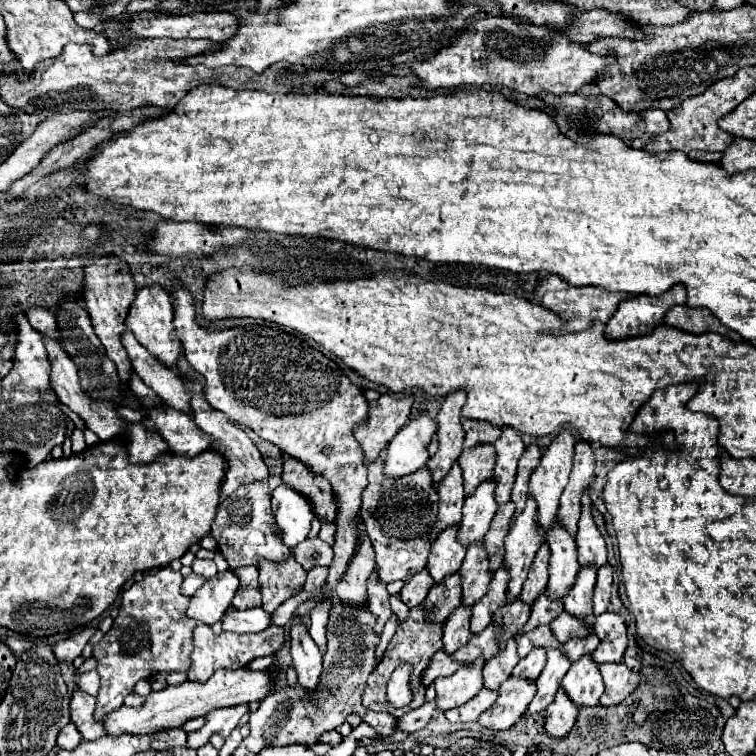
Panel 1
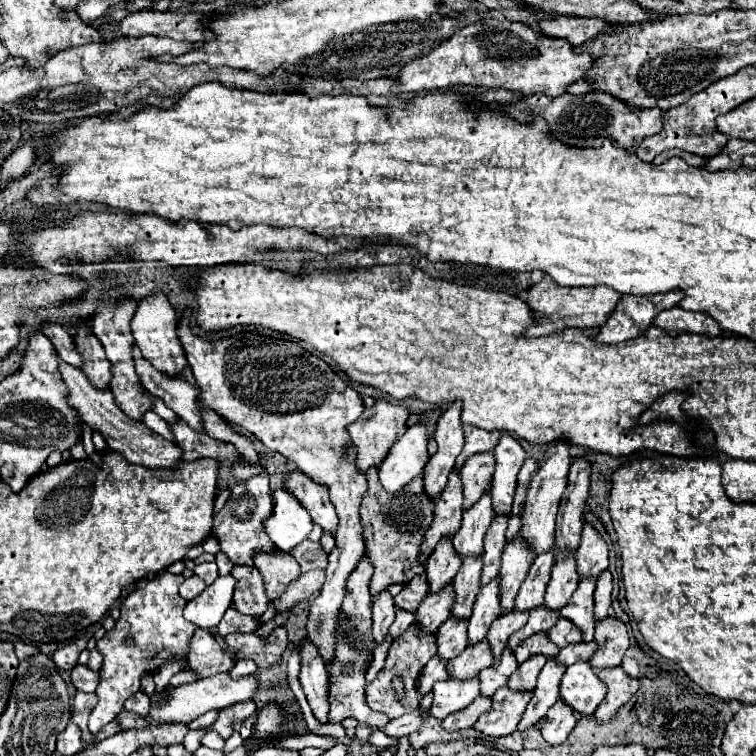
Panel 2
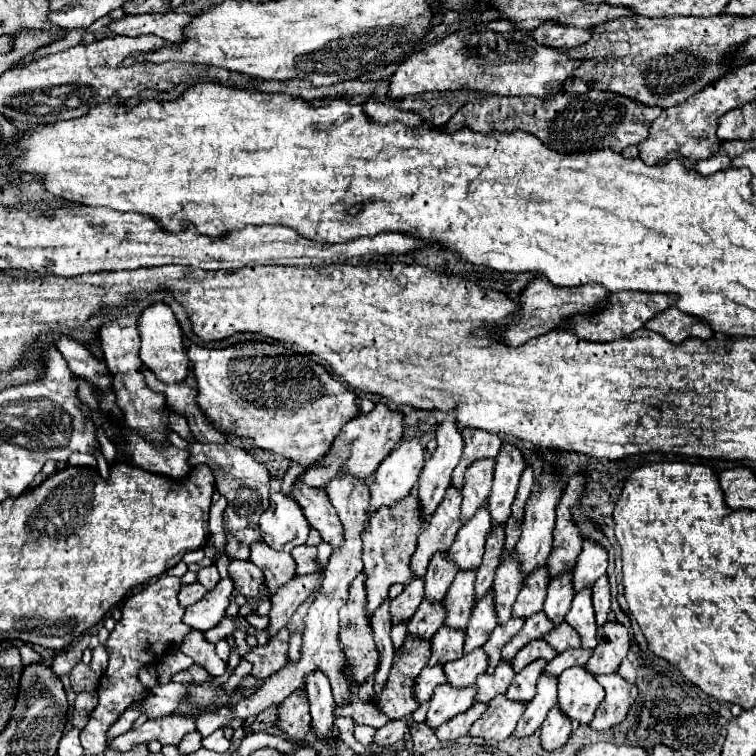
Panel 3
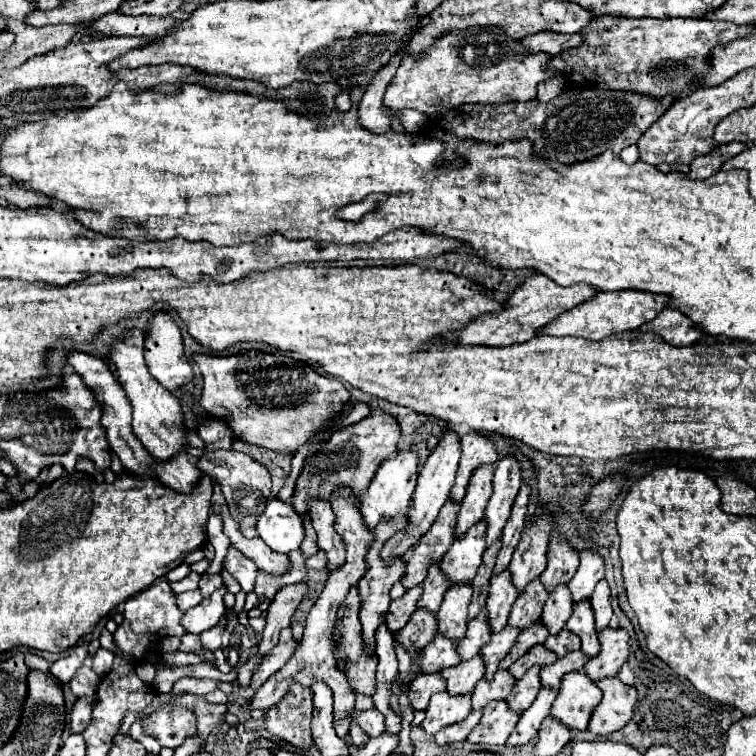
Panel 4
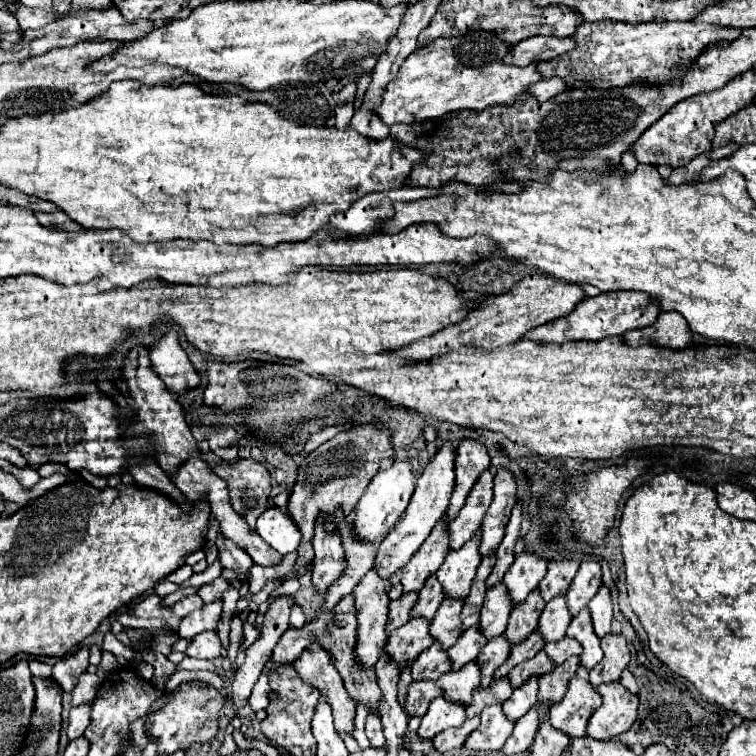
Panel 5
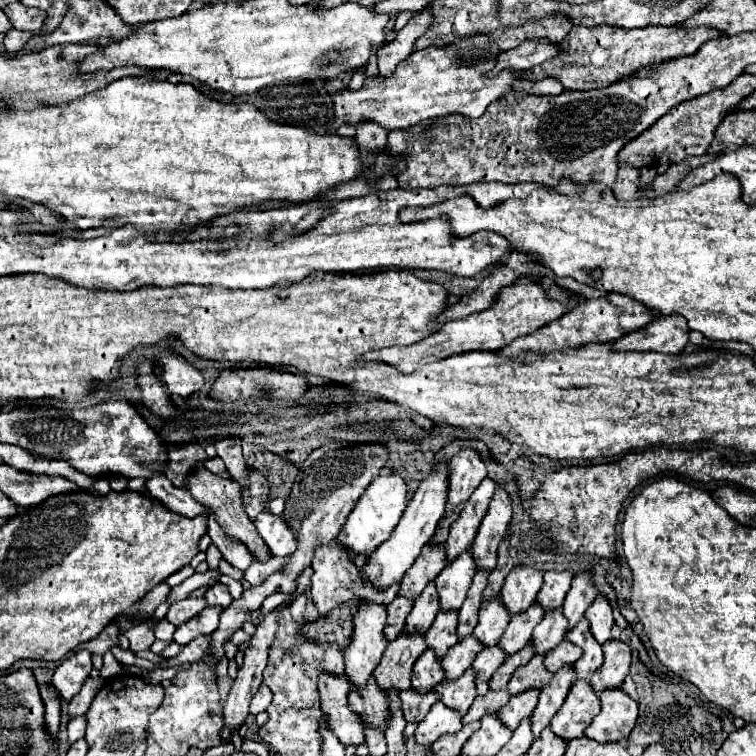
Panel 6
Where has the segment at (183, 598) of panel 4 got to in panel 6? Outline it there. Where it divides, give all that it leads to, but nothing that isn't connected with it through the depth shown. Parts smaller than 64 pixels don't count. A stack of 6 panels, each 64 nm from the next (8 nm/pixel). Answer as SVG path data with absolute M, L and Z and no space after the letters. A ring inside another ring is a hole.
M190 596L190 598L186 598L186 600L180 600L178 604L172 604L170 610L168 610L168 614L166 614L166 620L168 620L170 624L174 624L174 626L180 626L180 624L184 624L186 620L194 618L204 606L206 606L206 600L204 600L204 598L194 598L194 596Z

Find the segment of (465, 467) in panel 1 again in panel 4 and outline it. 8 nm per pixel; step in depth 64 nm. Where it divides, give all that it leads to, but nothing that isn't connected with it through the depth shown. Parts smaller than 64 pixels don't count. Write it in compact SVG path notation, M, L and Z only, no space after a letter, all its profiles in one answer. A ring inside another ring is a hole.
M486 464L472 474L466 498L460 504L454 538L462 538L466 530L470 530L476 522L484 518L484 508L492 496L492 474L494 474L492 464Z

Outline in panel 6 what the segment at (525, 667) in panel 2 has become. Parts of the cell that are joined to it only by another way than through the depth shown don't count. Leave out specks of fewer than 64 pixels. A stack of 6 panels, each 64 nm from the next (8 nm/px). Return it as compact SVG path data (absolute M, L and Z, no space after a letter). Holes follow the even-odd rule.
M526 690L518 696L512 696L510 702L498 710L498 718L502 720L502 724L506 724L506 728L516 730L524 718L532 716L536 704L538 704L538 690Z

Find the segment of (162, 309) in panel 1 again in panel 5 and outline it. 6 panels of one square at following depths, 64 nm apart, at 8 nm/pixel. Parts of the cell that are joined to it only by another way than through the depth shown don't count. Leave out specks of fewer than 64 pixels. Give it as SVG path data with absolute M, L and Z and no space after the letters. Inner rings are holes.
M174 332L162 336L160 342L150 348L150 362L166 388L178 396L200 386L200 374L180 348Z

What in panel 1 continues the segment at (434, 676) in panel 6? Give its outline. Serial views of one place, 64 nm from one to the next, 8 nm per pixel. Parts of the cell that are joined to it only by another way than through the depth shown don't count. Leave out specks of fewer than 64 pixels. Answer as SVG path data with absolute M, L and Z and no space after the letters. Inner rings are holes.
M458 606L442 624L442 642L444 642L444 652L454 654L466 640L470 640L470 608Z

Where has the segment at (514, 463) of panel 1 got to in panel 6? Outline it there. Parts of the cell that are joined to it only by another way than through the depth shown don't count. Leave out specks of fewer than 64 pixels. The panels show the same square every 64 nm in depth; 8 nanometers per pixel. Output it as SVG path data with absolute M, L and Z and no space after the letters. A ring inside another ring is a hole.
M496 488L490 508L488 508L488 512L480 524L480 530L474 538L474 544L470 548L478 570L492 572L492 568L496 566L496 550L506 534L510 518L512 518L510 498L502 488Z

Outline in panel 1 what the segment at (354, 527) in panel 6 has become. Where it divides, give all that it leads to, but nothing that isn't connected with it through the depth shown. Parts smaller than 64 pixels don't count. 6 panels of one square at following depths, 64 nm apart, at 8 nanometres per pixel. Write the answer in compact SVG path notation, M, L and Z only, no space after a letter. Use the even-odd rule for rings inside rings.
M418 414L416 418L412 418L396 436L394 440L390 442L390 448L386 448L382 452L382 460L384 460L384 476L386 478L402 478L402 476L408 476L412 472L418 472L420 468L426 466L428 462L428 450L426 446L430 444L430 438L436 434L436 420L432 420L430 416L426 414Z

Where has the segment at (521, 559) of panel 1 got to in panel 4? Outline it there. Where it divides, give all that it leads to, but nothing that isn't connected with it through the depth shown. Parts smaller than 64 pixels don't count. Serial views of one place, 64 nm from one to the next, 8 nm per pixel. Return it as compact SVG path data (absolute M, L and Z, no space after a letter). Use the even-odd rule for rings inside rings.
M508 570L490 580L488 600L486 600L486 608L484 608L490 632L500 632L502 628L506 628L508 614L510 614L510 608L516 598L518 598L518 592L510 580Z

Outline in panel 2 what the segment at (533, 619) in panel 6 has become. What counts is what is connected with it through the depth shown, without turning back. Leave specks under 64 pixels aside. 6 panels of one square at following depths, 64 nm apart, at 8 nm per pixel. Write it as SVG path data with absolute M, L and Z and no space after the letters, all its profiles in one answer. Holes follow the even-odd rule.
M552 550L546 554L540 554L528 572L528 578L522 582L520 592L516 596L516 610L524 612L524 610L534 610L538 606L544 604L544 592L550 580L550 570L554 564L554 556Z

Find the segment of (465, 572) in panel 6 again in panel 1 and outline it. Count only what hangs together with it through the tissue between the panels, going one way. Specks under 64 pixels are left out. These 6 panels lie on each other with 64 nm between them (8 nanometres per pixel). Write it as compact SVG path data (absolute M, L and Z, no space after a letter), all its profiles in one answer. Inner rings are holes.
M494 480L482 482L472 496L464 502L464 516L458 528L458 542L466 548L480 542L490 528L490 522L498 510L498 502L494 500Z

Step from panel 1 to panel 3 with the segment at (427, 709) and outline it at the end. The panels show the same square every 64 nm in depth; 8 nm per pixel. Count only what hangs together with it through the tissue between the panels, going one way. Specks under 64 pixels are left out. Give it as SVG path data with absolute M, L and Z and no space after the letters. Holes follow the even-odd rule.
M402 718L402 720L390 720L384 728L380 728L376 734L374 734L374 740L372 744L378 746L378 748L390 748L394 746L396 742L402 740L404 732L408 730L408 720Z

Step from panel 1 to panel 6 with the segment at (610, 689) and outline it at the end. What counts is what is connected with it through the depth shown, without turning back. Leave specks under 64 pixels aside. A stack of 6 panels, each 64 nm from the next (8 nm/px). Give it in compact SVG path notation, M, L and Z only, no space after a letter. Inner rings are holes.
M618 688L604 690L598 694L598 698L602 702L602 710L586 728L584 736L600 744L624 740L636 724L638 704L624 690Z

